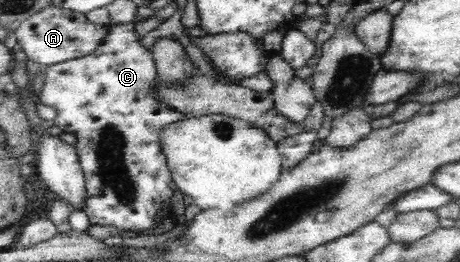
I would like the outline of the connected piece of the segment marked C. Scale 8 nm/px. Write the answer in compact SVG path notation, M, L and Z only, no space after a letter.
M136 22L115 25L105 44L93 54L47 67L47 84L40 102L57 107L56 131L71 132L78 140L74 147L83 173L83 198L78 208L87 213L93 225L143 233L173 214L169 200L176 188L169 177L165 157L159 153L157 128L181 118L182 112L148 94L150 83L157 75L156 64L151 52L136 39L135 26Z

